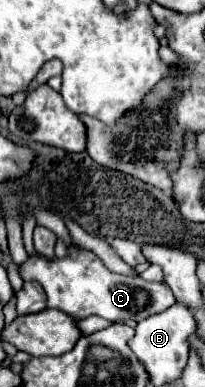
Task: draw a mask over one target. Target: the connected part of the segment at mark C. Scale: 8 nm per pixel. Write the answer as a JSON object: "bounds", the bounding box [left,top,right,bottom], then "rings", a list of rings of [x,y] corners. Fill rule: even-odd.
{"bounds":[18,247,176,321],"rings":[[[68,247],[68,255],[62,259],[48,259],[40,253],[34,253],[22,265],[18,265],[18,271],[24,281],[36,281],[42,285],[48,297],[48,307],[70,313],[74,319],[98,315],[108,321],[140,321],[154,313],[162,313],[164,309],[176,303],[166,283],[150,283],[142,277],[132,279],[116,275],[102,263],[102,259],[96,253],[80,247]]]}

